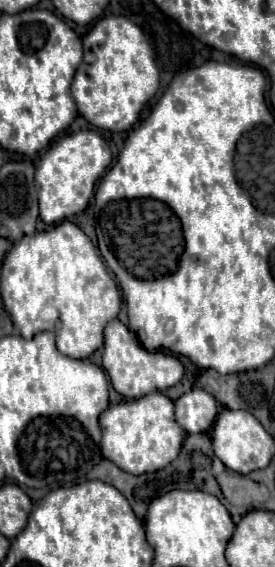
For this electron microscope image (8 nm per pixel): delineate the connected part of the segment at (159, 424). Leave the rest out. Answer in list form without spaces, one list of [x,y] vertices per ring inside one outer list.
[[[152,392],[138,400],[122,400],[108,406],[100,414],[100,428],[104,458],[136,476],[156,472],[170,464],[178,456],[184,440],[184,430],[174,420],[174,402],[162,392]]]

